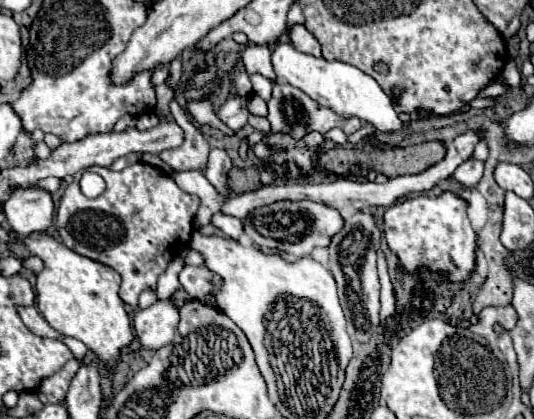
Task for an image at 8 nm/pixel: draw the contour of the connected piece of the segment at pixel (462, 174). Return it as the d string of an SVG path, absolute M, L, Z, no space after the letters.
M471 157L457 167L457 171L453 173L453 179L463 183L465 187L475 187L479 183L481 175L483 175L483 161Z

